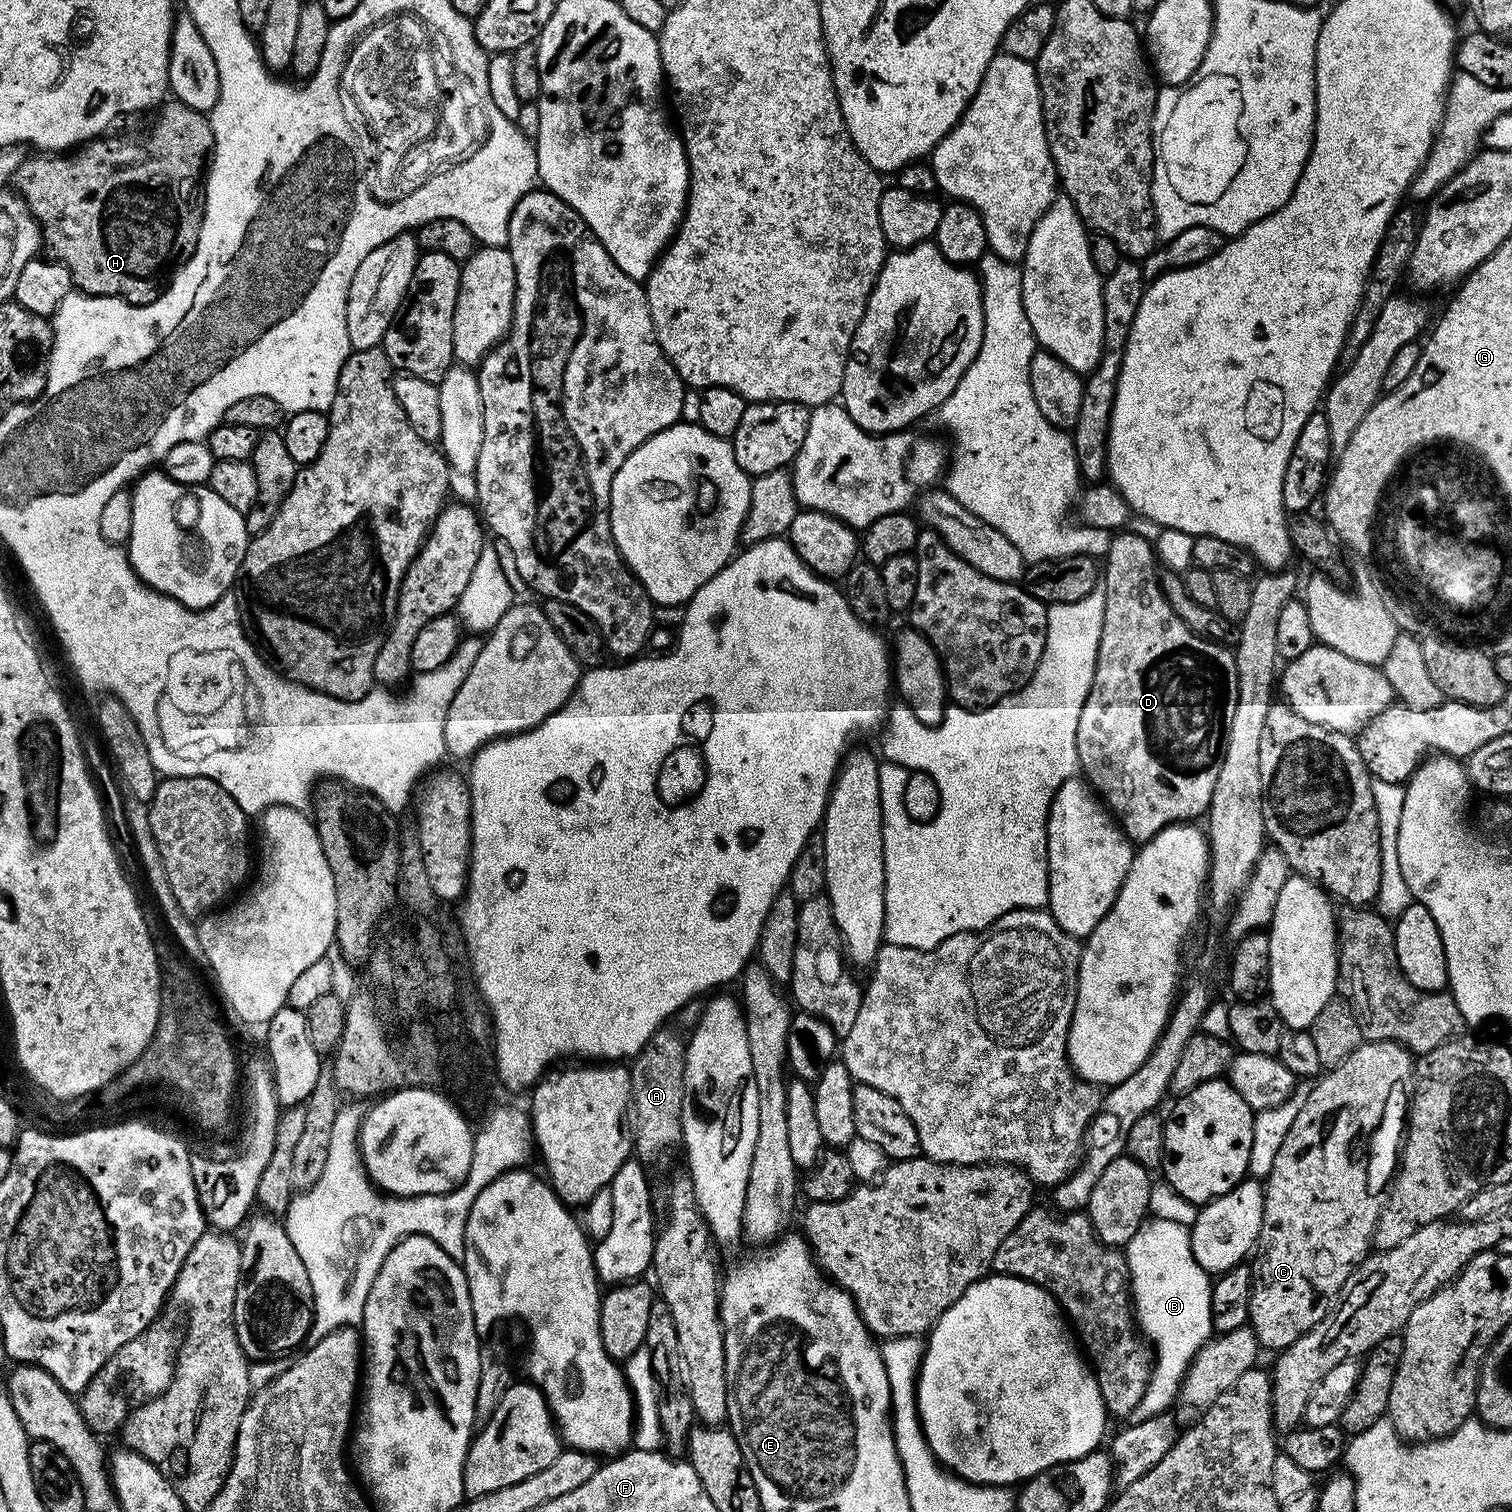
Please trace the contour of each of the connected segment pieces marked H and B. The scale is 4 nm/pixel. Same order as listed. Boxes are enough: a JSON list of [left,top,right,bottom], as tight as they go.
[[11,98,214,304],[1126,1218,1213,1421]]

